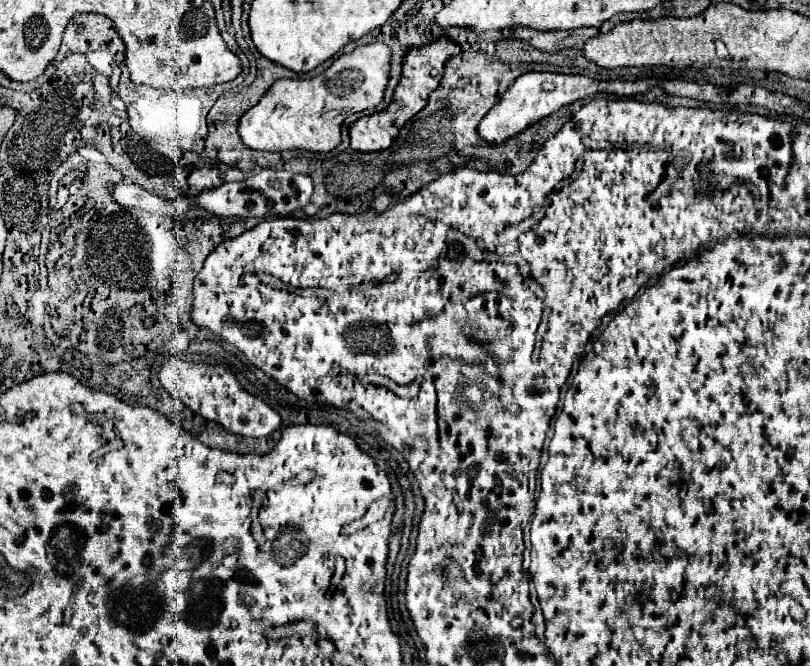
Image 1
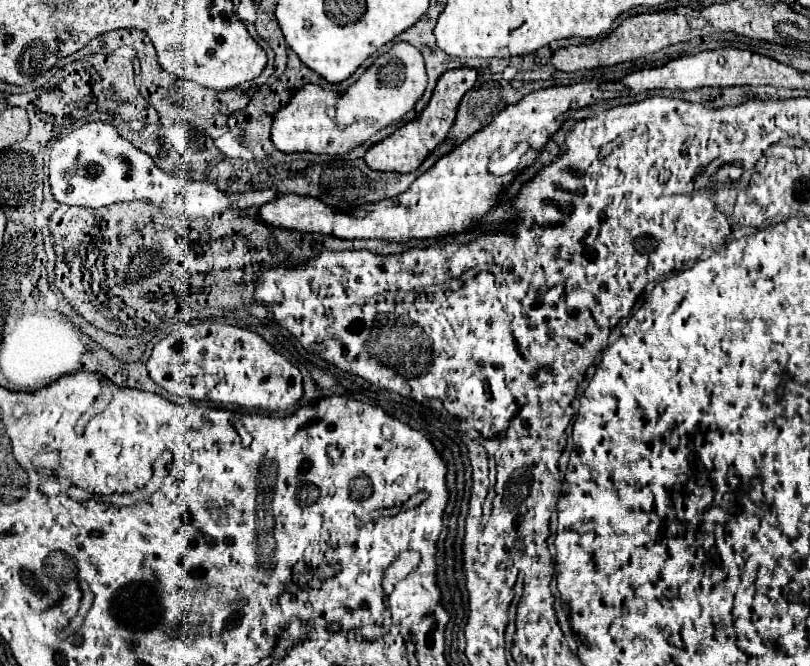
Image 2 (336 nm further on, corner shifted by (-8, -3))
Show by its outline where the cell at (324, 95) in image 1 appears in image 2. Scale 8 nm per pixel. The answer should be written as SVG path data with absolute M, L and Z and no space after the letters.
M396 42L386 54L374 58L372 66L344 92L332 108L334 116L326 116L326 106L320 106L320 86L304 84L294 92L290 102L274 114L272 142L280 152L312 152L312 154L346 154L366 142L376 130L400 120L412 110L416 100L426 90L424 58L412 44Z

